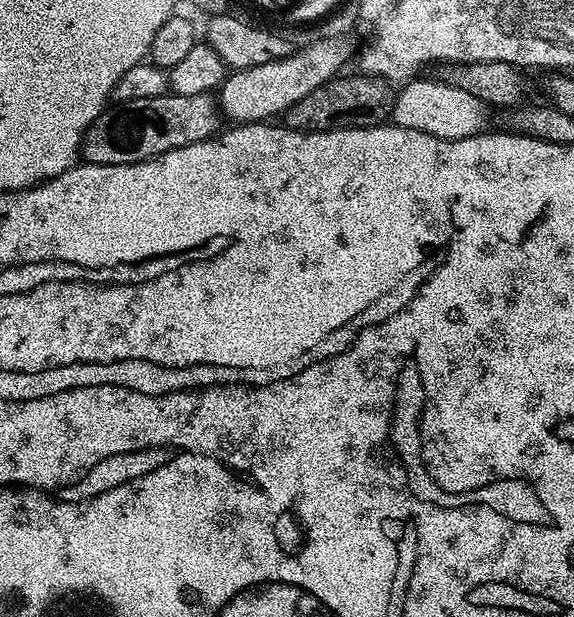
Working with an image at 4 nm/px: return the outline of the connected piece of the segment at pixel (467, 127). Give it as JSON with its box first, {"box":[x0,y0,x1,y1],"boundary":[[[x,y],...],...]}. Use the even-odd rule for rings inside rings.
{"box":[393,78,487,140],"boundary":[[[414,78],[407,81],[393,99],[393,123],[406,129],[422,130],[443,140],[460,140],[485,129],[487,107],[480,99],[439,80]]]}

